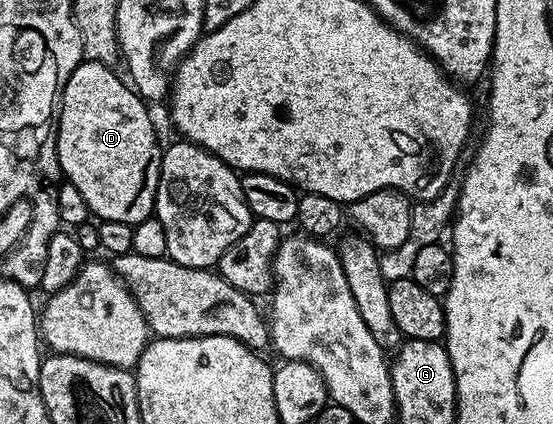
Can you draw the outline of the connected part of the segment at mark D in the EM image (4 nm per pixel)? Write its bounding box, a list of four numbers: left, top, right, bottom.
[55,60,163,226]

